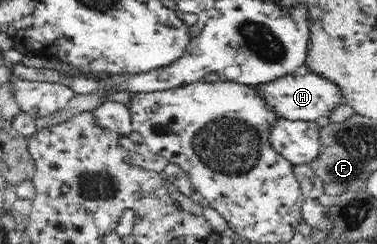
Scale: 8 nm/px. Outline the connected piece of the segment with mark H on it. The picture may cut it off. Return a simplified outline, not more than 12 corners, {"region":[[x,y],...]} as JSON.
{"region":[[299,73],[258,87],[290,121],[315,122],[345,105],[343,88]]}

